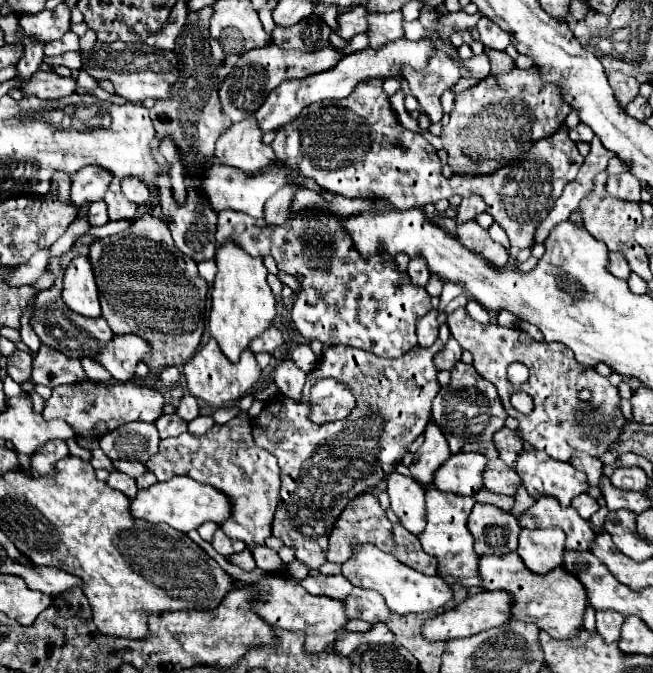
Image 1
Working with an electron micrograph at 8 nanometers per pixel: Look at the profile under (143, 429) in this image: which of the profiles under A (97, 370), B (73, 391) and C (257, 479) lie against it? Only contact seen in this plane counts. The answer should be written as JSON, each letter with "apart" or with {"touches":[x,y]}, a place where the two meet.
{"A":"apart","B":{"touches":[130,422]},"C":{"touches":[155,453]}}

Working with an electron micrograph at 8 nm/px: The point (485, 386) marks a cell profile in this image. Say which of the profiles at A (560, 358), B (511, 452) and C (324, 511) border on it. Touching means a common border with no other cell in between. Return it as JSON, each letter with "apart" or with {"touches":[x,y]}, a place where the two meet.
{"A":{"touches":[494,385]},"B":{"touches":[496,432]},"C":{"touches":[432,402]}}

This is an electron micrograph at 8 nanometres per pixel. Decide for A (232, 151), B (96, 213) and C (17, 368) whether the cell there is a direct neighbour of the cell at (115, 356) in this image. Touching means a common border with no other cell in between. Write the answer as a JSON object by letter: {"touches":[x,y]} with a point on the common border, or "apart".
{"A":"apart","B":"apart","C":"apart"}

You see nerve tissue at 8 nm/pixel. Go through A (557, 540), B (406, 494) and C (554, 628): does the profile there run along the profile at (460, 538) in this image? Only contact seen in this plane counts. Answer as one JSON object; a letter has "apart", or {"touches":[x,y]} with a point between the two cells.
{"A":"apart","B":{"touches":[426,513]},"C":{"touches":[478,565]}}

